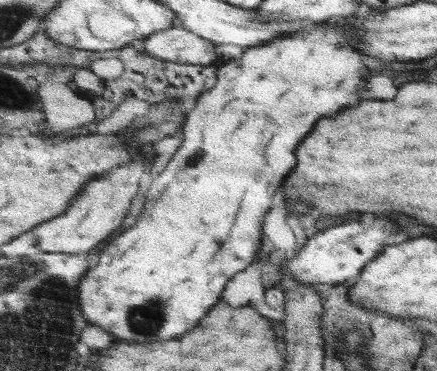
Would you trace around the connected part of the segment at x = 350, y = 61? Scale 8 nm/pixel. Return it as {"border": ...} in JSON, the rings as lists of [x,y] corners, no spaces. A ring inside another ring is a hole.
{"border":[[[354,16],[343,18],[330,18],[325,23],[316,23],[315,28],[310,28],[305,32],[298,32],[285,38],[269,41],[265,45],[259,47],[247,47],[241,58],[231,59],[228,63],[220,67],[219,76],[217,77],[217,85],[213,89],[209,89],[207,93],[202,93],[197,98],[197,104],[183,121],[183,127],[180,132],[181,146],[173,154],[171,160],[159,176],[155,178],[147,197],[143,203],[143,210],[137,218],[135,224],[127,226],[124,231],[120,231],[115,237],[108,240],[107,247],[101,251],[99,262],[94,269],[89,271],[89,277],[83,279],[81,283],[81,307],[85,309],[89,324],[101,325],[105,327],[109,333],[113,333],[119,339],[127,339],[127,341],[137,341],[137,343],[149,343],[149,341],[167,341],[173,339],[175,335],[183,335],[189,329],[197,327],[197,324],[215,307],[221,298],[221,293],[229,279],[239,271],[243,271],[248,265],[259,256],[259,248],[261,248],[261,239],[264,234],[261,232],[265,215],[271,207],[273,195],[283,183],[283,179],[291,173],[291,169],[295,167],[297,159],[295,159],[295,149],[297,145],[308,137],[309,129],[319,121],[319,119],[331,117],[337,111],[341,111],[347,105],[357,105],[359,103],[360,93],[363,91],[363,83],[365,79],[361,75],[361,53],[353,47],[354,30],[350,25],[354,25]],[[85,281],[89,281],[89,285],[93,285],[91,281],[97,281],[99,287],[95,289],[85,289]]]}

